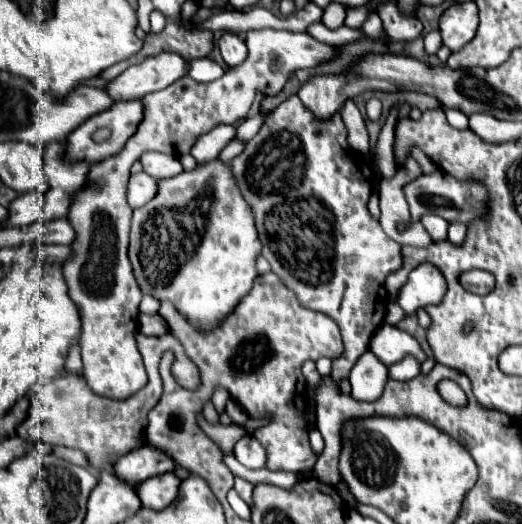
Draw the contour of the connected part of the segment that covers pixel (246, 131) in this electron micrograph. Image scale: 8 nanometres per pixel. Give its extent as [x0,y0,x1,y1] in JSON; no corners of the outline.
[234,114,262,142]

